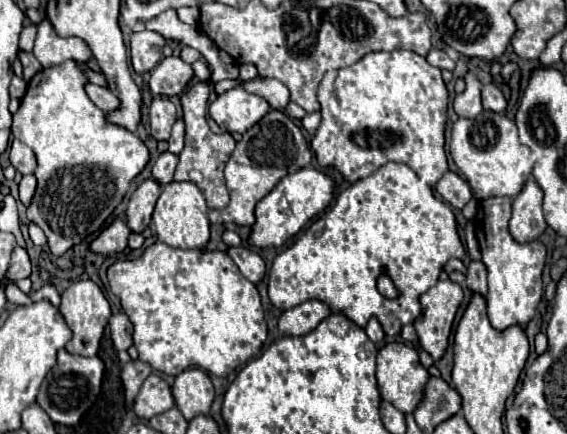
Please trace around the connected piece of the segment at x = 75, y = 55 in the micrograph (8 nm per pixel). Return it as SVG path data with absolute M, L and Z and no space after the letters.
M44 20L38 26L38 36L34 42L34 56L36 60L48 68L48 66L56 66L64 60L88 60L92 56L88 44L80 38L60 38L52 24L48 20Z

